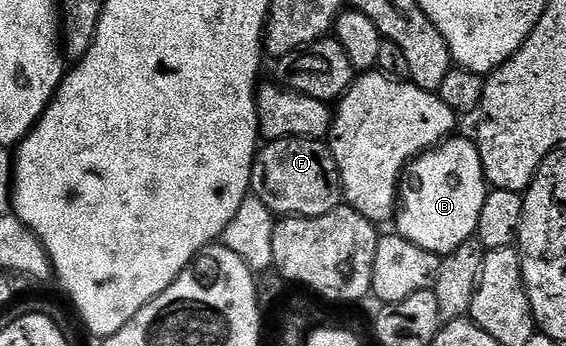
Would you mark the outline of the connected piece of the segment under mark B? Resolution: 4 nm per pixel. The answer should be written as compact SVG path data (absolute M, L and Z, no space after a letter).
M455 138L444 139L408 163L399 180L397 214L393 219L399 226L396 227L398 234L440 257L476 238L481 205L485 205L489 194L478 146L472 140L470 143L467 139Z

